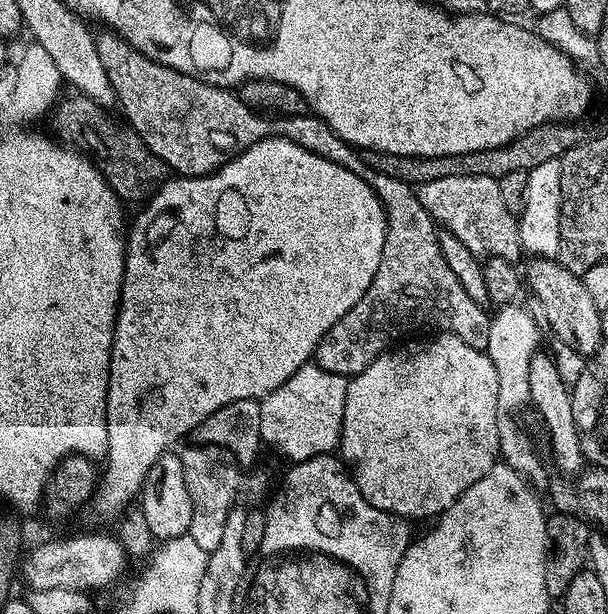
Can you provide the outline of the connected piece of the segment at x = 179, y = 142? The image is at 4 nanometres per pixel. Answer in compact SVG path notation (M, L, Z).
M108 29L102 32L102 35L96 36L97 52L99 61L103 61L107 81L111 81L113 86L116 106L118 108L121 106L126 119L124 122L145 142L147 149L155 153L155 157L159 157L169 166L170 172L181 177L211 175L241 151L272 137L295 141L295 145L303 145L303 149L319 157L327 157L327 161L335 161L335 165L343 165L343 169L351 169L351 173L355 173L355 177L363 177L363 181L367 181L367 185L371 185L371 189L379 197L379 201L385 207L385 240L379 269L375 269L375 277L371 285L367 285L363 297L359 297L359 301L355 301L355 305L351 305L351 309L347 309L347 313L343 313L343 317L339 317L339 321L331 325L323 341L319 341L315 356L317 366L327 369L327 373L339 373L346 377L363 373L363 369L367 369L367 365L371 365L371 361L375 361L377 355L390 350L389 339L397 339L400 335L407 334L412 327L437 327L433 329L459 337L467 341L467 345L485 351L489 336L490 312L475 301L471 301L463 285L459 285L459 277L451 273L451 268L439 249L437 240L439 228L427 213L427 209L419 205L417 192L410 184L395 181L395 177L387 177L387 173L379 173L379 169L367 165L364 158L348 143L344 143L335 133L335 129L331 129L331 125L327 125L327 121L323 121L318 115L312 113L284 117L270 117L264 113L256 115L248 107L250 104L230 88L204 83L167 65L156 63L135 50L120 35Z

